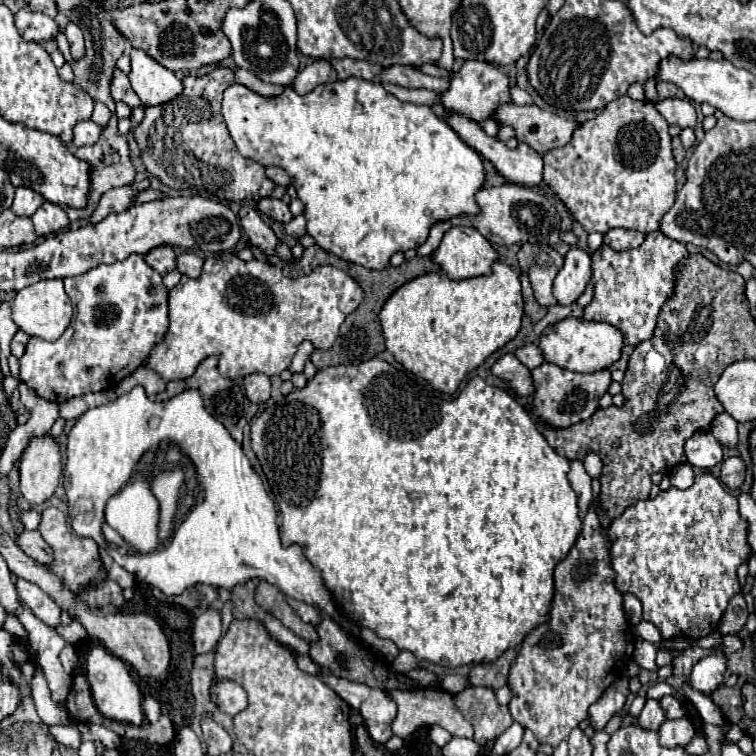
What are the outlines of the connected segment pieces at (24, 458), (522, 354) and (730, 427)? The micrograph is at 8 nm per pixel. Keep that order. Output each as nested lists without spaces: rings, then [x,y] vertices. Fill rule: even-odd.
[[[50,435],[32,437],[20,455],[20,493],[30,503],[50,499],[62,473],[60,445]]]
[[[532,343],[532,345],[524,345],[524,347],[516,349],[516,351],[514,351],[514,355],[516,355],[516,357],[518,357],[518,361],[520,361],[522,365],[526,365],[528,369],[540,367],[540,365],[544,363],[542,353],[540,353],[540,349],[538,349],[534,343]]]
[[[722,413],[714,419],[714,423],[710,425],[712,435],[718,439],[718,443],[722,447],[734,447],[738,443],[738,431],[736,431],[736,421],[728,415]]]

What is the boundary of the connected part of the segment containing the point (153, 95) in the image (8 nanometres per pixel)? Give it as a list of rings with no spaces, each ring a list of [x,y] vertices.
[[[132,49],[130,61],[130,83],[144,105],[162,105],[182,93],[182,81],[144,51]]]

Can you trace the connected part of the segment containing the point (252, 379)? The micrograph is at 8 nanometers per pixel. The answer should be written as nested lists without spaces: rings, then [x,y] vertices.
[[[260,373],[244,377],[244,391],[252,403],[266,403],[270,399],[270,391],[272,391],[270,377],[260,375]]]

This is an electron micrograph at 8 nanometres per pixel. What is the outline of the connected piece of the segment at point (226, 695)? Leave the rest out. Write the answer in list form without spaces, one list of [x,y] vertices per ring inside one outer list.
[[[214,675],[214,679],[216,679],[216,683],[212,683],[212,687],[210,687],[212,703],[216,703],[218,709],[224,711],[226,715],[236,715],[236,713],[244,711],[248,705],[246,691],[230,679],[216,677],[216,675]]]

